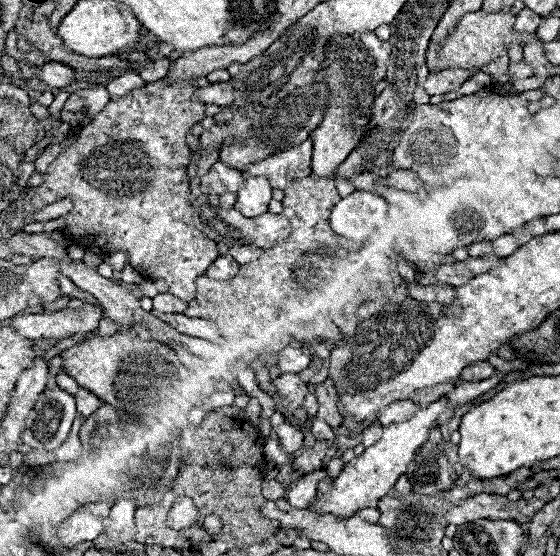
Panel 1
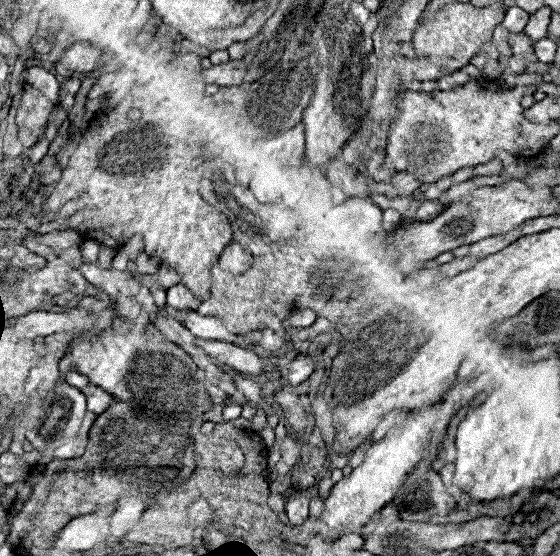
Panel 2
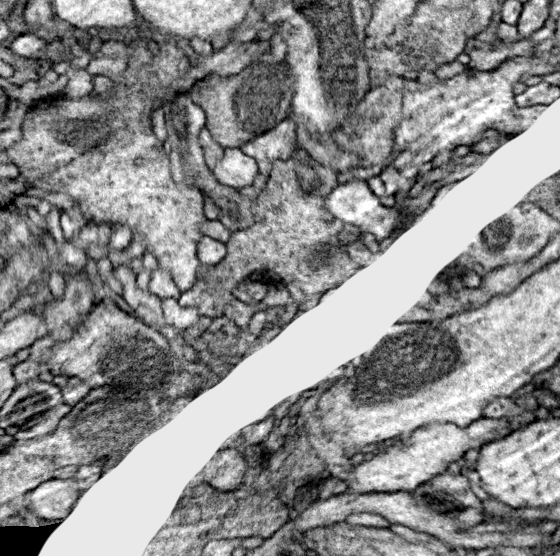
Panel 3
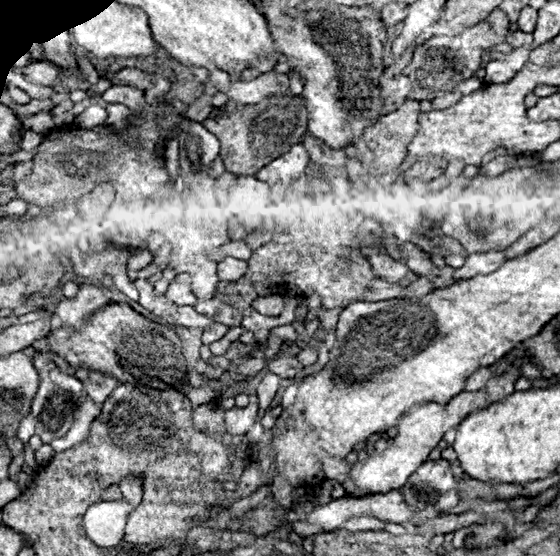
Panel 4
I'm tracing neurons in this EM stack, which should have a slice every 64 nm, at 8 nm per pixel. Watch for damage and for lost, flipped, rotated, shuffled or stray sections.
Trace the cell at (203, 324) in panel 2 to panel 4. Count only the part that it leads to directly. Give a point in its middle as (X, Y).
(185, 316)

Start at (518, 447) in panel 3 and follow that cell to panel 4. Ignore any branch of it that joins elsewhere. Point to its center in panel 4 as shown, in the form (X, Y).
(518, 442)

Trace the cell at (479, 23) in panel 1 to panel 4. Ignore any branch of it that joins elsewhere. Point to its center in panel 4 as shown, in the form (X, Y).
(440, 66)

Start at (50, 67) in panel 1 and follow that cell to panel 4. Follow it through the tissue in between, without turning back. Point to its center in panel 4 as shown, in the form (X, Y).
(39, 73)

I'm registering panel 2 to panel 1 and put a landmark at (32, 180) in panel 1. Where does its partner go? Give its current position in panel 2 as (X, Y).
(52, 176)

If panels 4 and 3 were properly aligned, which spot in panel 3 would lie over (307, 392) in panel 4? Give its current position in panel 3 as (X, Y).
(327, 401)

